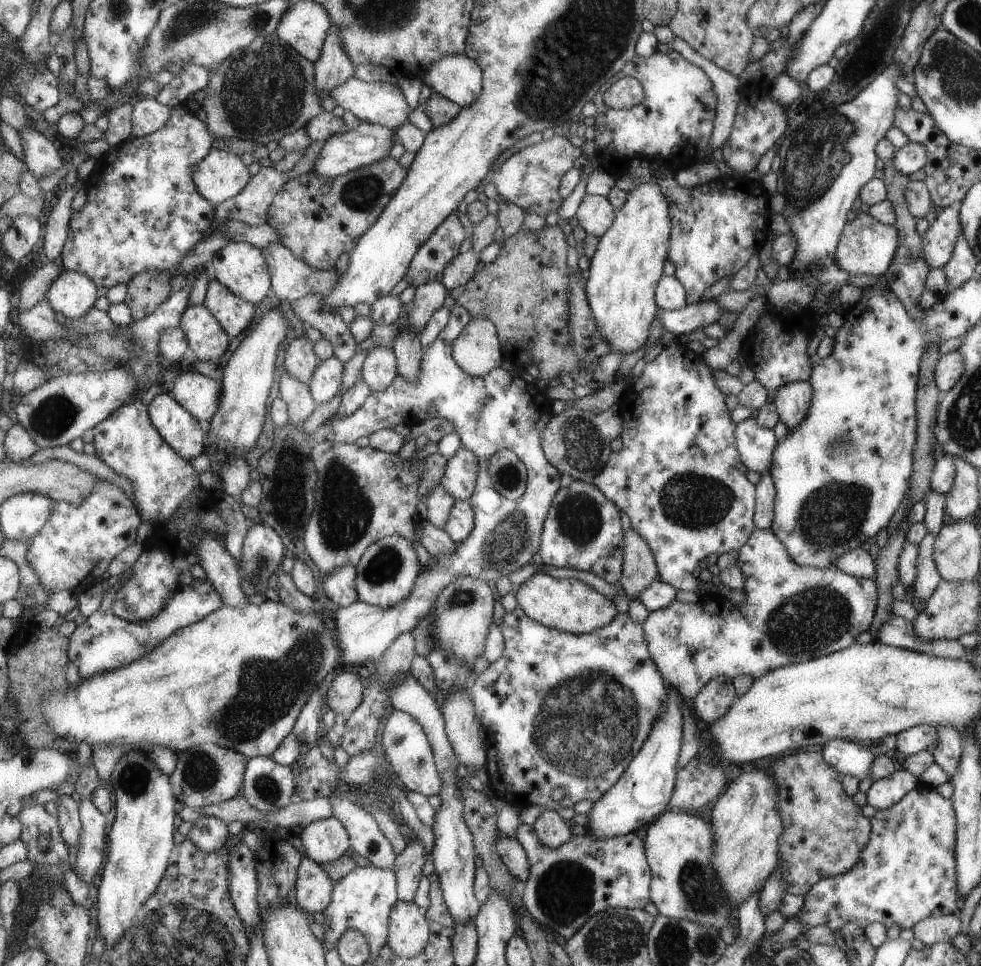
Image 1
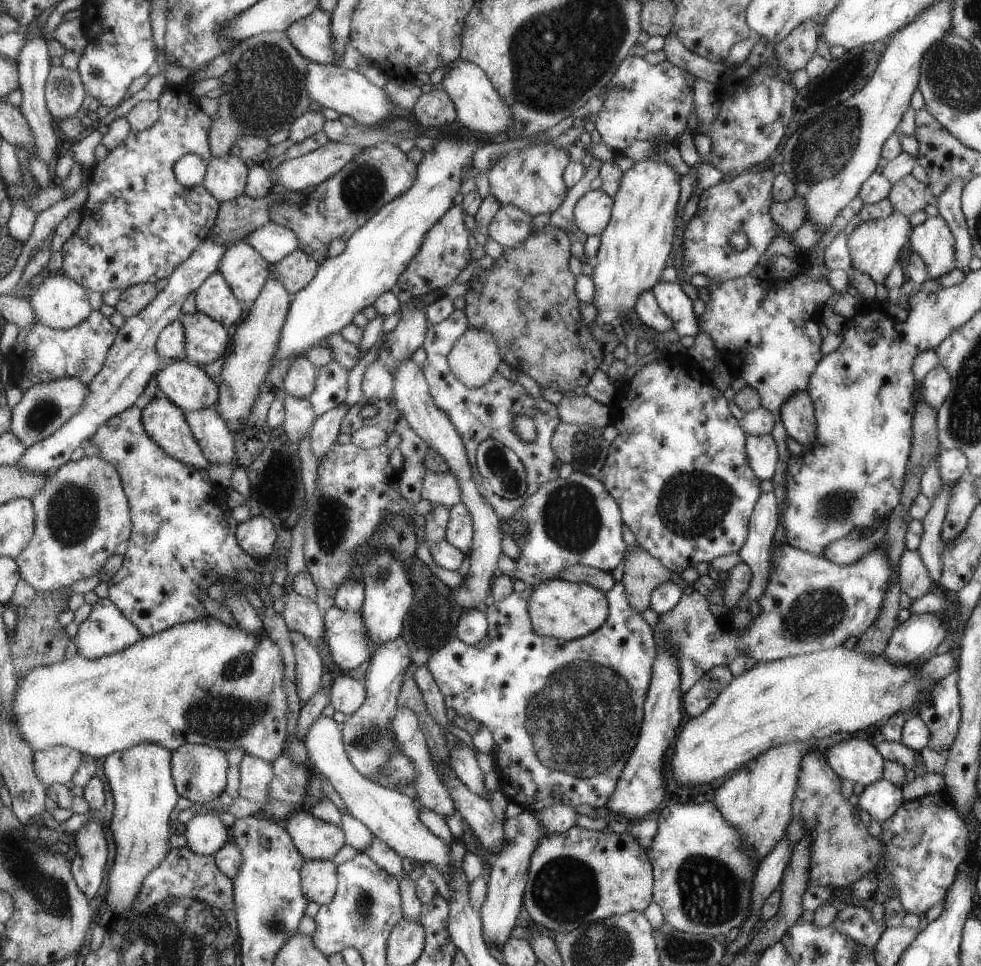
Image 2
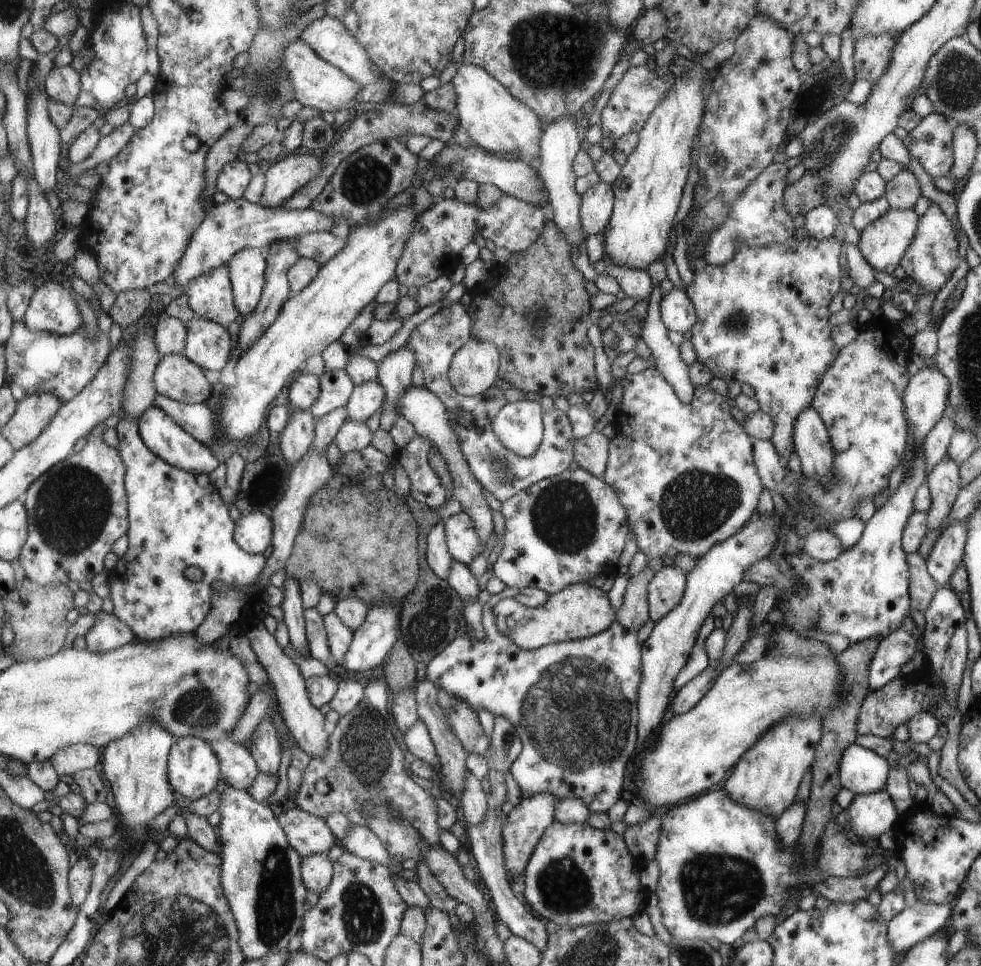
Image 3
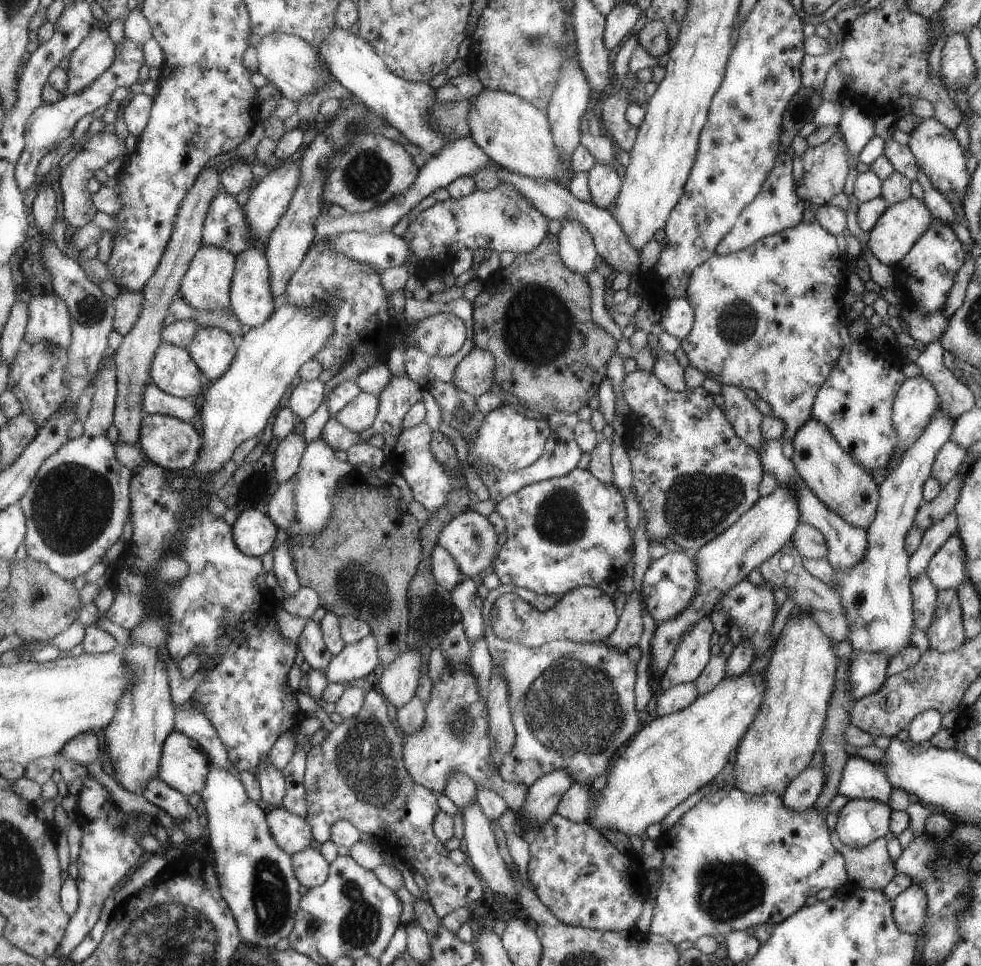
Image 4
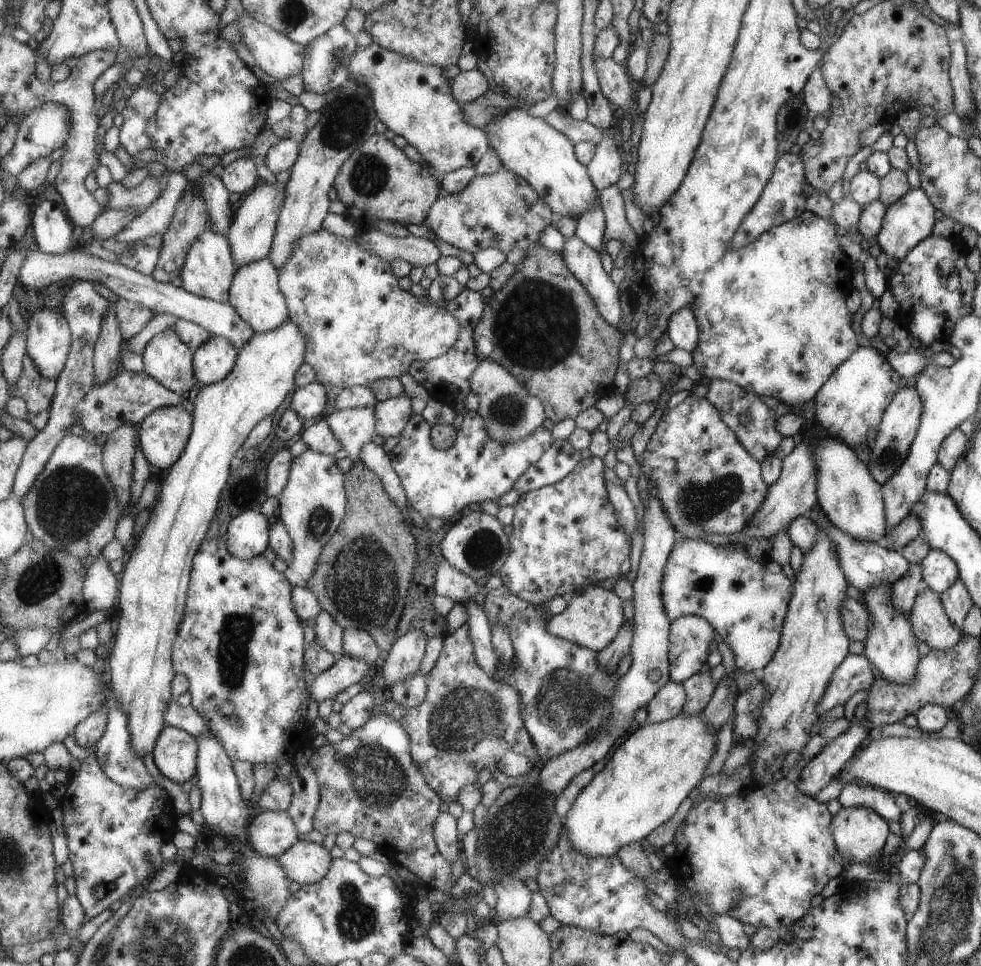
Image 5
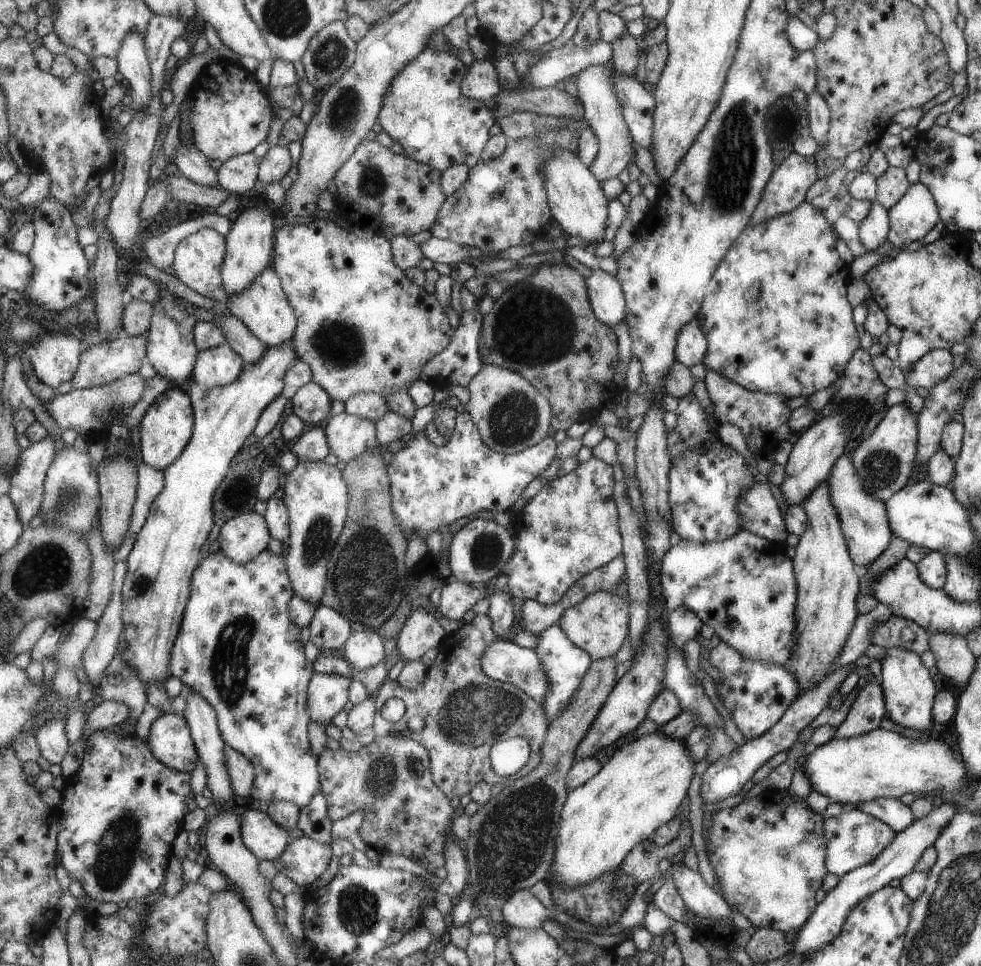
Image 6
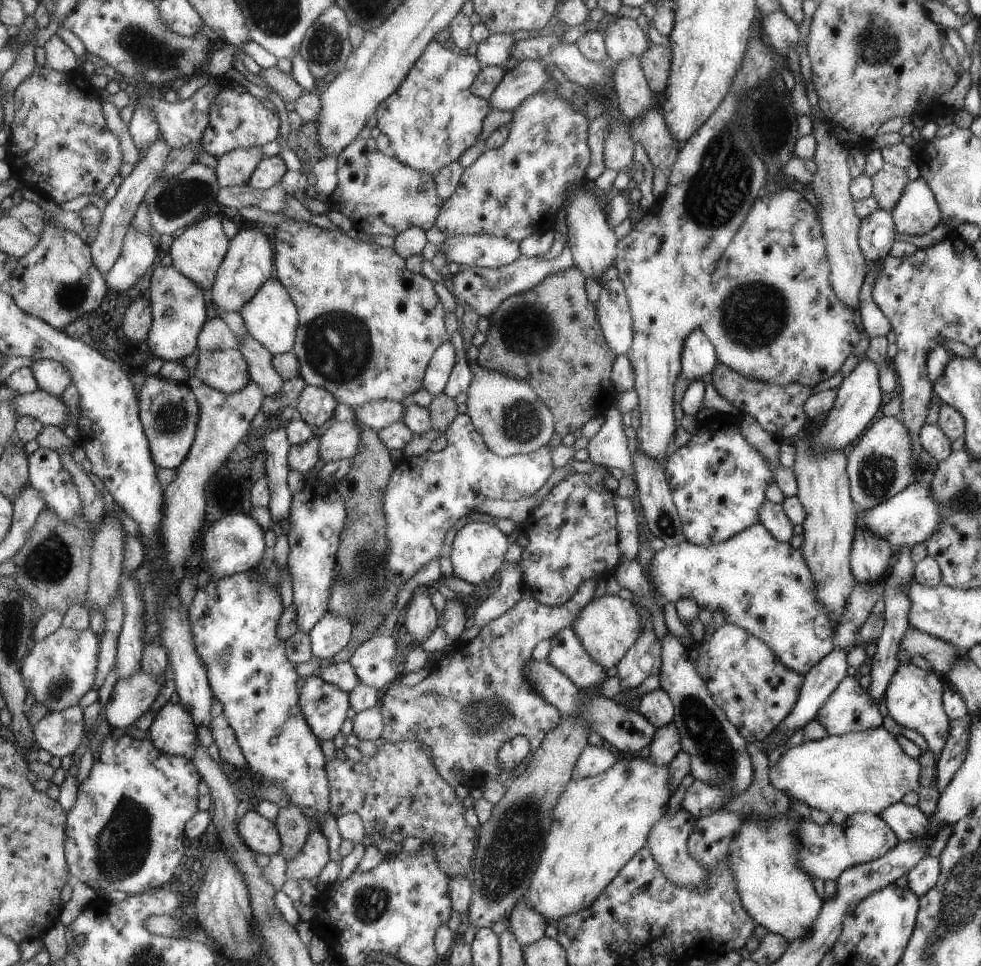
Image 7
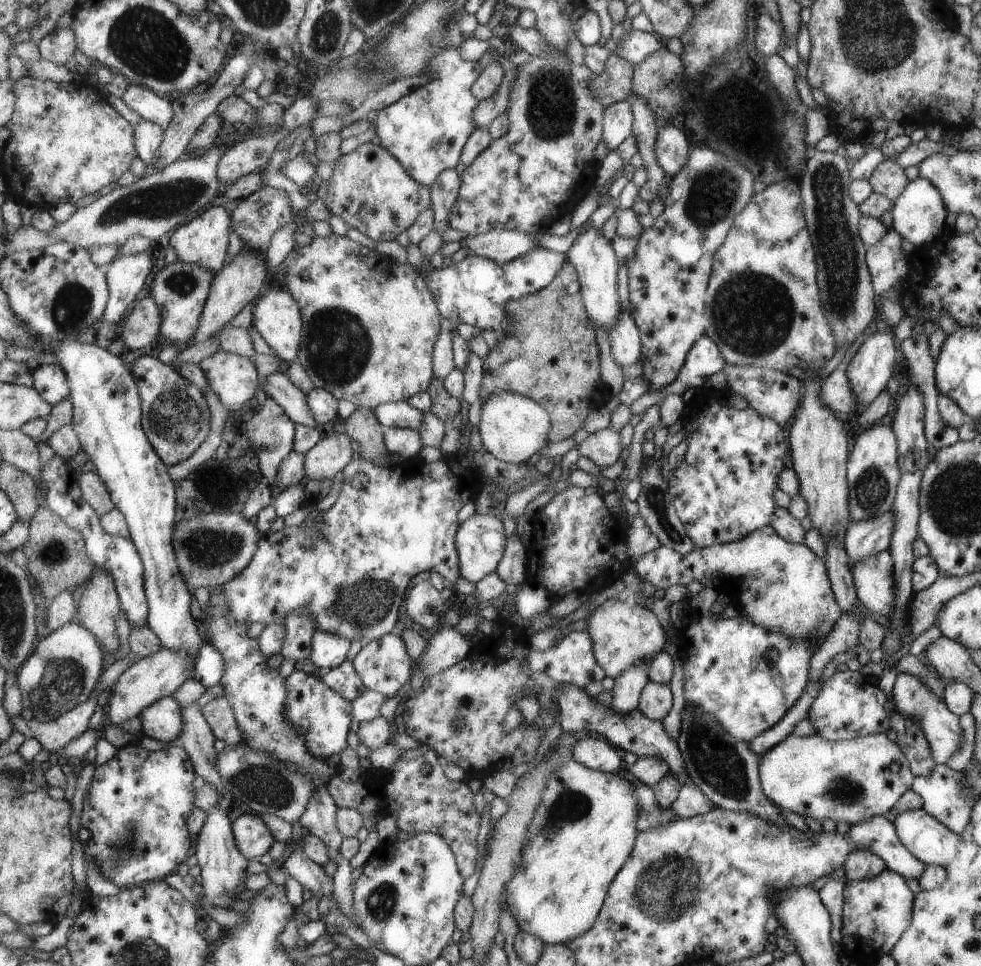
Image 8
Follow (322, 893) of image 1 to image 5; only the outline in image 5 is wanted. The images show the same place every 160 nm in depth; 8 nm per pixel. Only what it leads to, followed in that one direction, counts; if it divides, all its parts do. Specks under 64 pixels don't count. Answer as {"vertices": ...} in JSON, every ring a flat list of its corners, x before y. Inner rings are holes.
{"vertices":[[301,840,278,857,278,862,285,868,289,880,300,886,320,882,329,874,333,856,324,844]]}

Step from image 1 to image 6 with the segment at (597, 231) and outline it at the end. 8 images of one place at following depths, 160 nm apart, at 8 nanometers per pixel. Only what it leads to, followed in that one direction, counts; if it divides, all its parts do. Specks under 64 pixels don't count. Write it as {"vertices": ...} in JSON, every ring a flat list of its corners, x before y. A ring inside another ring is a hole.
{"vertices":[[590,65,575,76,577,100,584,111,583,122,596,135,598,141,597,155,589,164,588,170,599,182,616,178,627,164,633,161,635,146,622,118,620,103,612,90,613,68,607,69,603,65]]}

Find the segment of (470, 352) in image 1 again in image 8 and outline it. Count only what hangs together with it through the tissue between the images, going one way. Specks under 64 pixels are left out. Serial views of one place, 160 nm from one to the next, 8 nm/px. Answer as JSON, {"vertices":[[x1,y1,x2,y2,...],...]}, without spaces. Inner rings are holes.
{"vertices":[[504,392,489,397,482,403,480,431,485,448,499,460,508,463,525,463,548,440,550,420,548,411,532,398,514,392]]}

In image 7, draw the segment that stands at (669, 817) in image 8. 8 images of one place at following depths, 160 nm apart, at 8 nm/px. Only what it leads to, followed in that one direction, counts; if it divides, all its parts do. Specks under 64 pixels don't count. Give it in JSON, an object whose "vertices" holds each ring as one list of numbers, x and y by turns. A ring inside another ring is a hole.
{"vertices":[[686,810,675,812,673,818,662,815,659,821,652,826,648,836,647,846,653,854,656,862,660,864,660,870,677,887,703,887,708,872,691,856,686,849,686,841,690,835,695,819]]}

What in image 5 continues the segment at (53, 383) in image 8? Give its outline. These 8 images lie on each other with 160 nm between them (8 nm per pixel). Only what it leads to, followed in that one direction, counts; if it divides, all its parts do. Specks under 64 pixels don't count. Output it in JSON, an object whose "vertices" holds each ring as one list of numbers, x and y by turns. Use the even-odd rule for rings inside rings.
{"vertices":[[51,308,37,310,26,324,28,356,45,378,58,379,72,350,72,328,63,313]]}

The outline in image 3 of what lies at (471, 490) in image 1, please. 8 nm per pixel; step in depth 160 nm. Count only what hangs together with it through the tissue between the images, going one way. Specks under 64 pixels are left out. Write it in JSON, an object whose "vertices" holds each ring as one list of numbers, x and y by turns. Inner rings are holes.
{"vertices":[[417,432,405,448,396,450,396,454,397,462,410,477,412,497,432,509,438,509,448,499,448,490,439,482,430,462,432,446,433,440]]}

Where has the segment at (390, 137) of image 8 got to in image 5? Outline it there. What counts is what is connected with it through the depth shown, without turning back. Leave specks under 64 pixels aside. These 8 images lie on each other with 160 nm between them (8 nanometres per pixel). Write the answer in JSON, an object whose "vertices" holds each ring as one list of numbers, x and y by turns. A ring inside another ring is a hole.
{"vertices":[[373,41,369,46,360,47,355,52,349,70,351,70,349,79,365,81,371,88,380,121,387,129,403,137,409,145,417,149,422,160,439,175,444,176,464,167,477,167,485,154,488,154,489,148,492,148,489,132,479,126,471,126,468,122,464,106,453,96,453,81,445,78,443,67,417,62,416,59,392,52]]}

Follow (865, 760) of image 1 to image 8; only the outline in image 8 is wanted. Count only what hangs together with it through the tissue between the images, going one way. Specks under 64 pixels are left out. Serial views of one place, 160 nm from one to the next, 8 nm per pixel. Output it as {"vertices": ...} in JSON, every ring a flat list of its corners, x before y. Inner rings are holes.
{"vertices":[[922,808,892,816,901,844,925,865,944,866,953,858,960,836,945,828]]}

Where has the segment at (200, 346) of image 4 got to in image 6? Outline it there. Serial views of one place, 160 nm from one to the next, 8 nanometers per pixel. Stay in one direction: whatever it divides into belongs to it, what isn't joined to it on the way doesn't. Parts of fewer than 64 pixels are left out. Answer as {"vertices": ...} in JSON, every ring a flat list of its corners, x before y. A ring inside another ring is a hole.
{"vertices":[[227,344,201,351,192,377,200,386,211,389,236,382,246,366,245,360]]}

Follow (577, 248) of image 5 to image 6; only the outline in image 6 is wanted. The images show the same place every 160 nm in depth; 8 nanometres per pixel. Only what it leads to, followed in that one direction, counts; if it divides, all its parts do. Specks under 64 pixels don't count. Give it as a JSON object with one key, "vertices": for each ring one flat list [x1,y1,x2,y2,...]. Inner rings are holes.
{"vertices":[[591,270,584,282,596,320,609,328,623,321,626,305,620,282,601,270]]}

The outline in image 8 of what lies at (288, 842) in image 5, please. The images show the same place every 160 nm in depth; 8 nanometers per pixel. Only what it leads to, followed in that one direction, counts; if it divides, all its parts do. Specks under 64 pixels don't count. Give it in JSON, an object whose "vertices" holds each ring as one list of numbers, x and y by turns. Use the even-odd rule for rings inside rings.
{"vertices":[[244,811,233,823,239,850,250,860,258,860,276,841,262,815]]}

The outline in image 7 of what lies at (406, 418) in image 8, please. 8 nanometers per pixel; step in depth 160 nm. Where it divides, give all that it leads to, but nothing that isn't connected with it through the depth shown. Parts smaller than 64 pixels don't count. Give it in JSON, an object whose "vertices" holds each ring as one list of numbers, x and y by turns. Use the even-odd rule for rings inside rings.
{"vertices":[[379,399,354,407,357,420,378,432,404,418,406,406,403,402]]}

